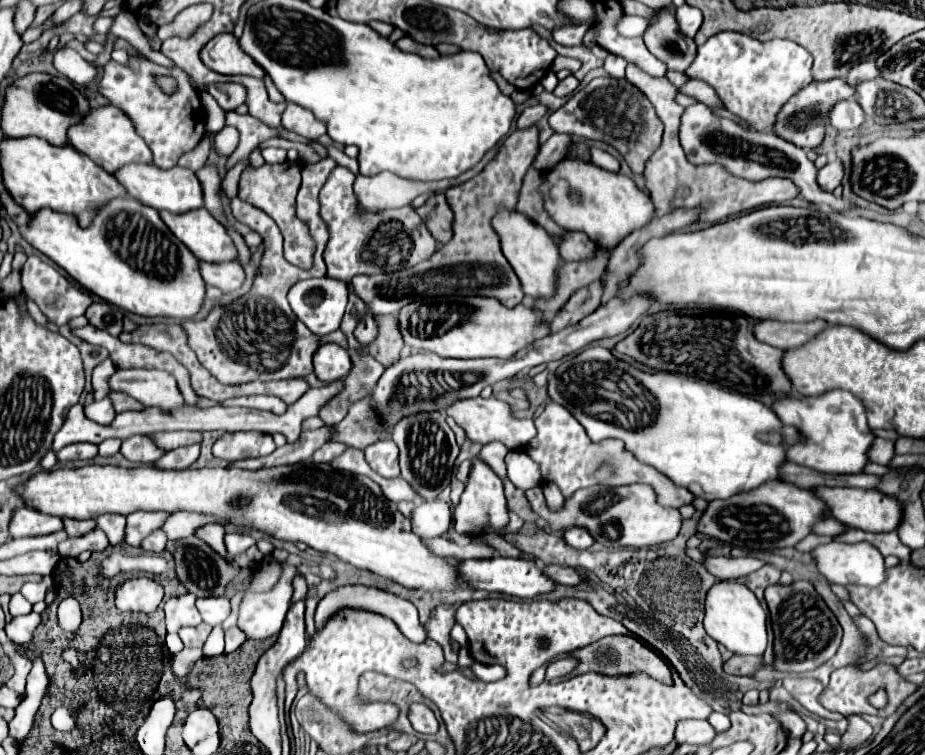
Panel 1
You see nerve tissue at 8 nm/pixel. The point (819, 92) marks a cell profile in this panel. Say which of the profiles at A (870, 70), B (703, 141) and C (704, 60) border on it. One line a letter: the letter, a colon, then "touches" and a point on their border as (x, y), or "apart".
A: touches (848, 83)
B: touches (788, 141)
C: touches (787, 100)

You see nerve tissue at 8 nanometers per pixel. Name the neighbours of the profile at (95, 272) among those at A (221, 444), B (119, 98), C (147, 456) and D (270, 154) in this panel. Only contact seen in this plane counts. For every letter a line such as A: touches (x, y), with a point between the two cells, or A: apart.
A: apart
B: apart
C: apart
D: apart

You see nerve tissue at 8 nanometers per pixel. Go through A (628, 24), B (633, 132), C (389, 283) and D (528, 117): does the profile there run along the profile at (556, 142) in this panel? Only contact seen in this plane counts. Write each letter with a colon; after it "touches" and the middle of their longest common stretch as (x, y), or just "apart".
A: apart
B: touches (566, 133)
C: touches (536, 154)
D: apart

